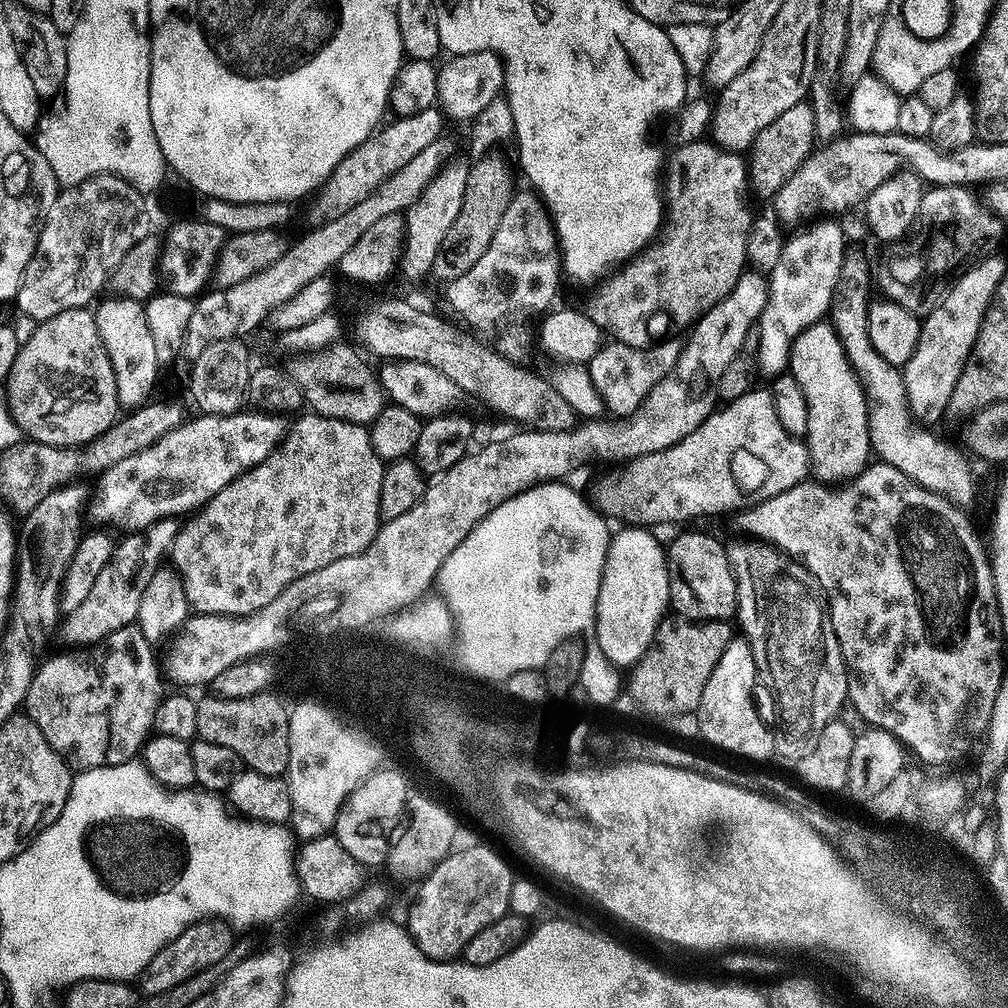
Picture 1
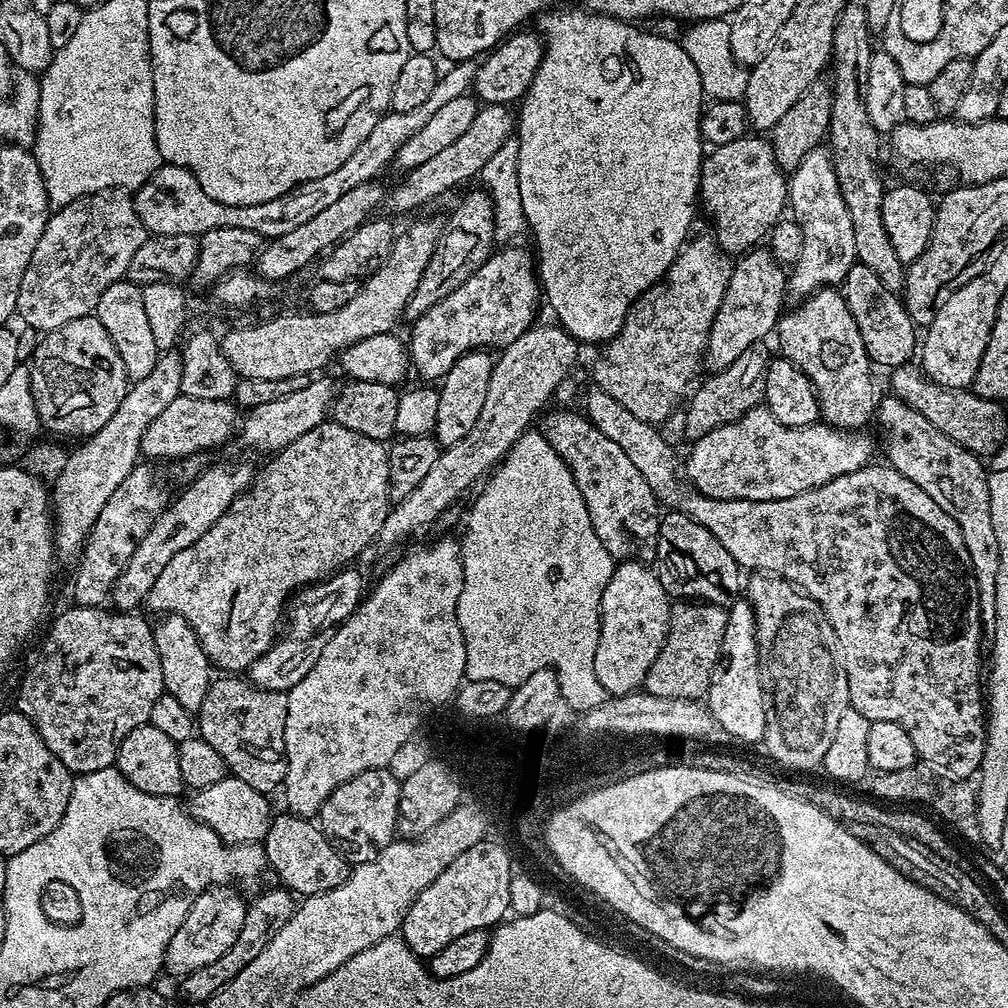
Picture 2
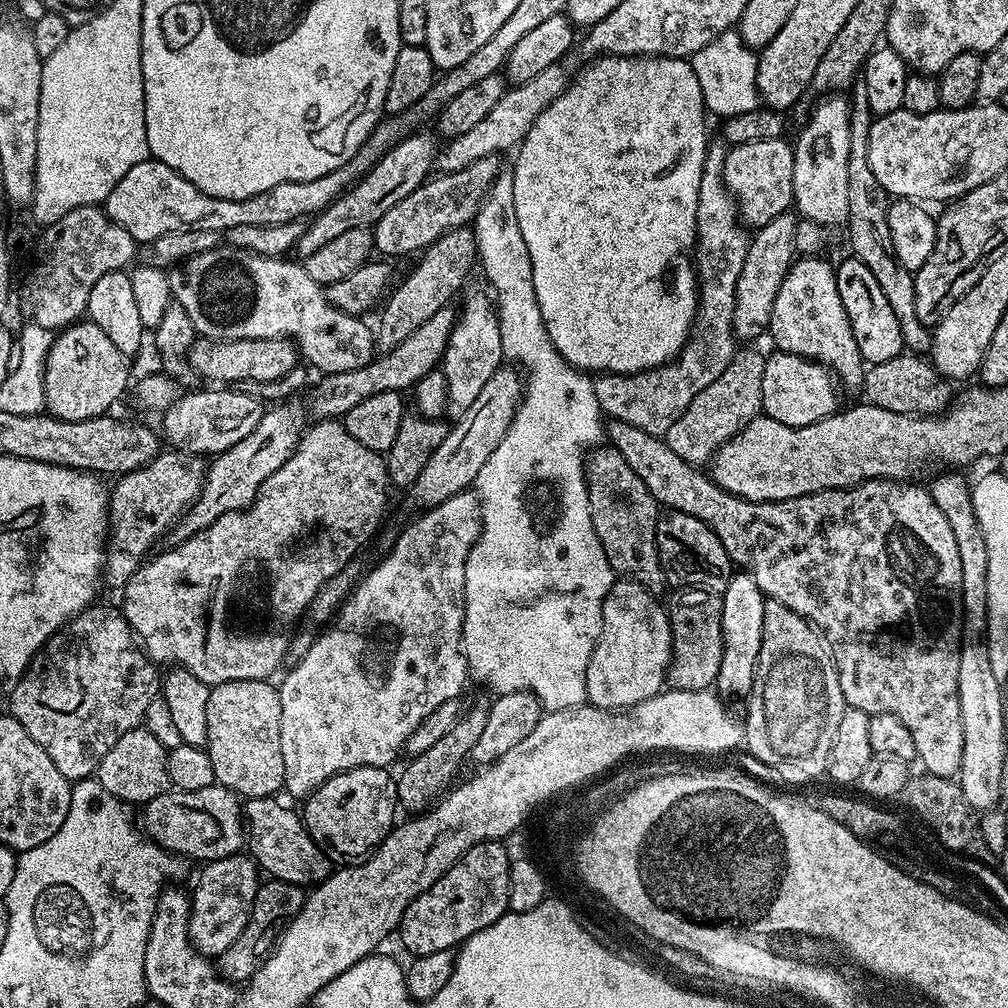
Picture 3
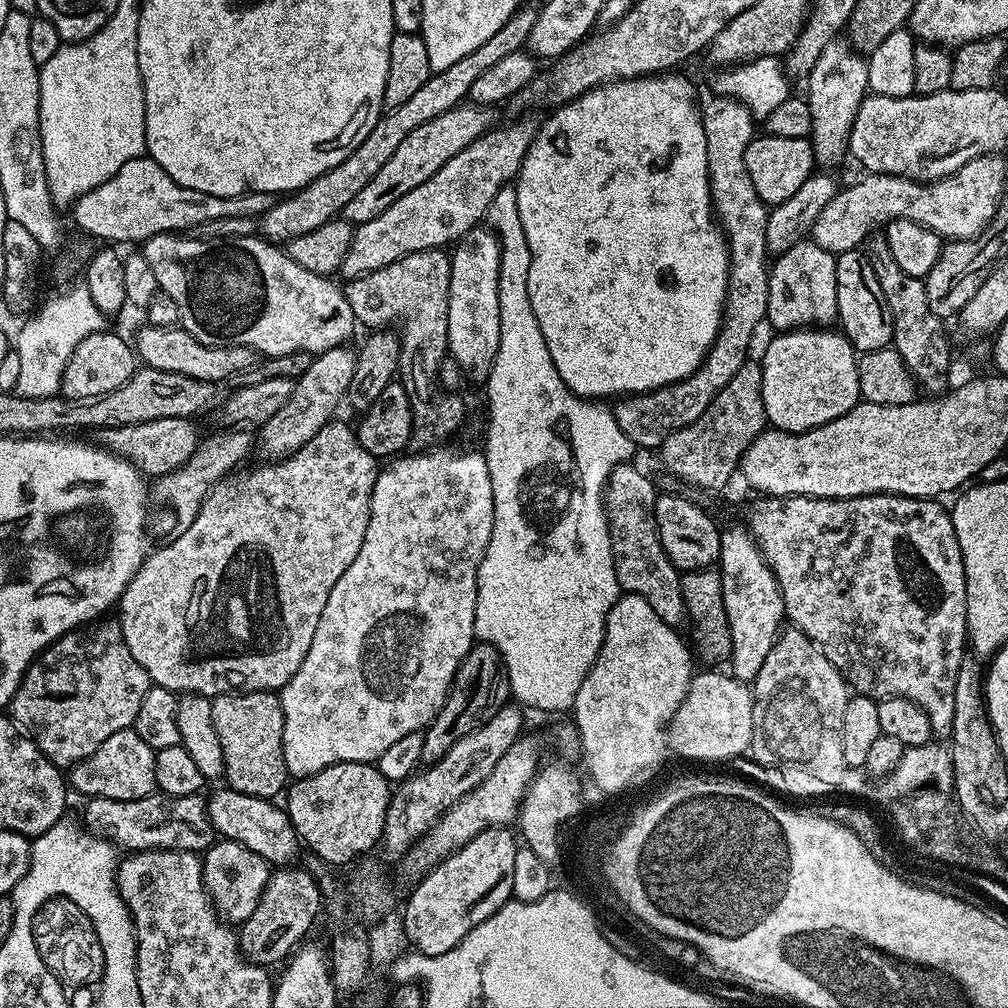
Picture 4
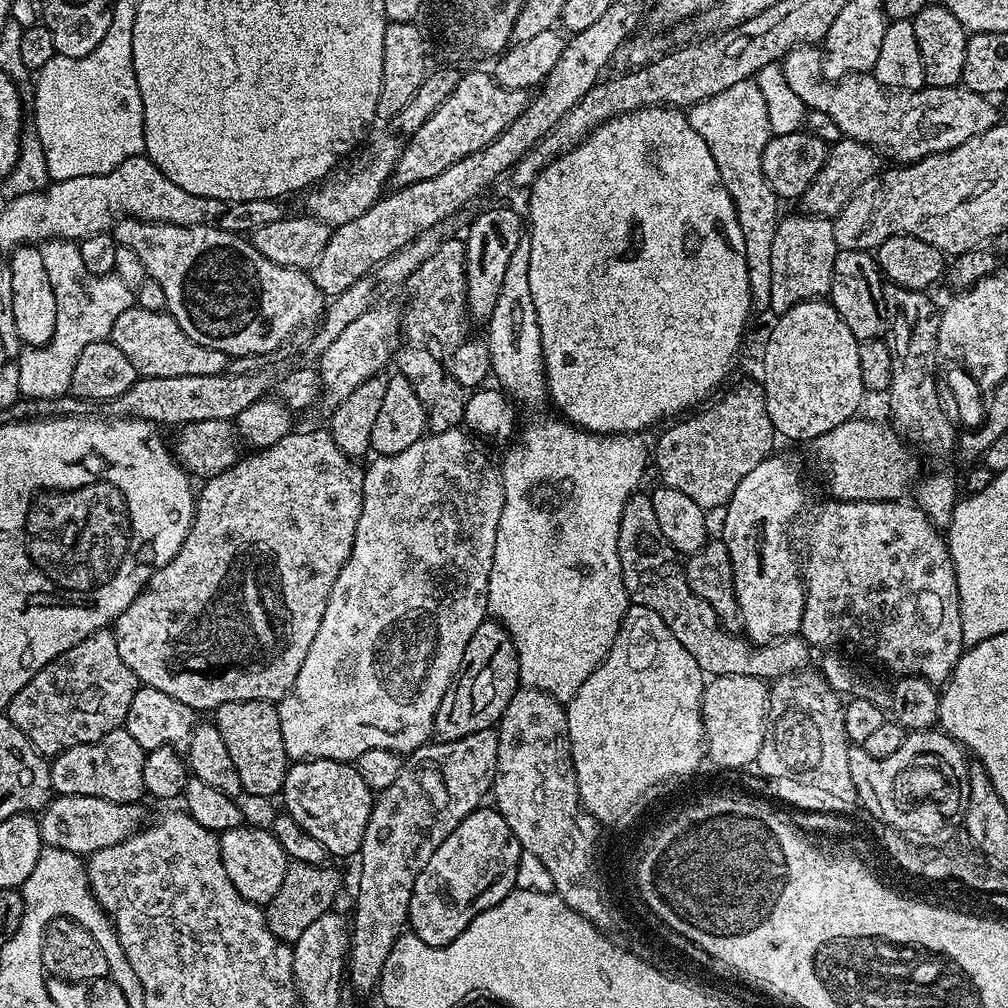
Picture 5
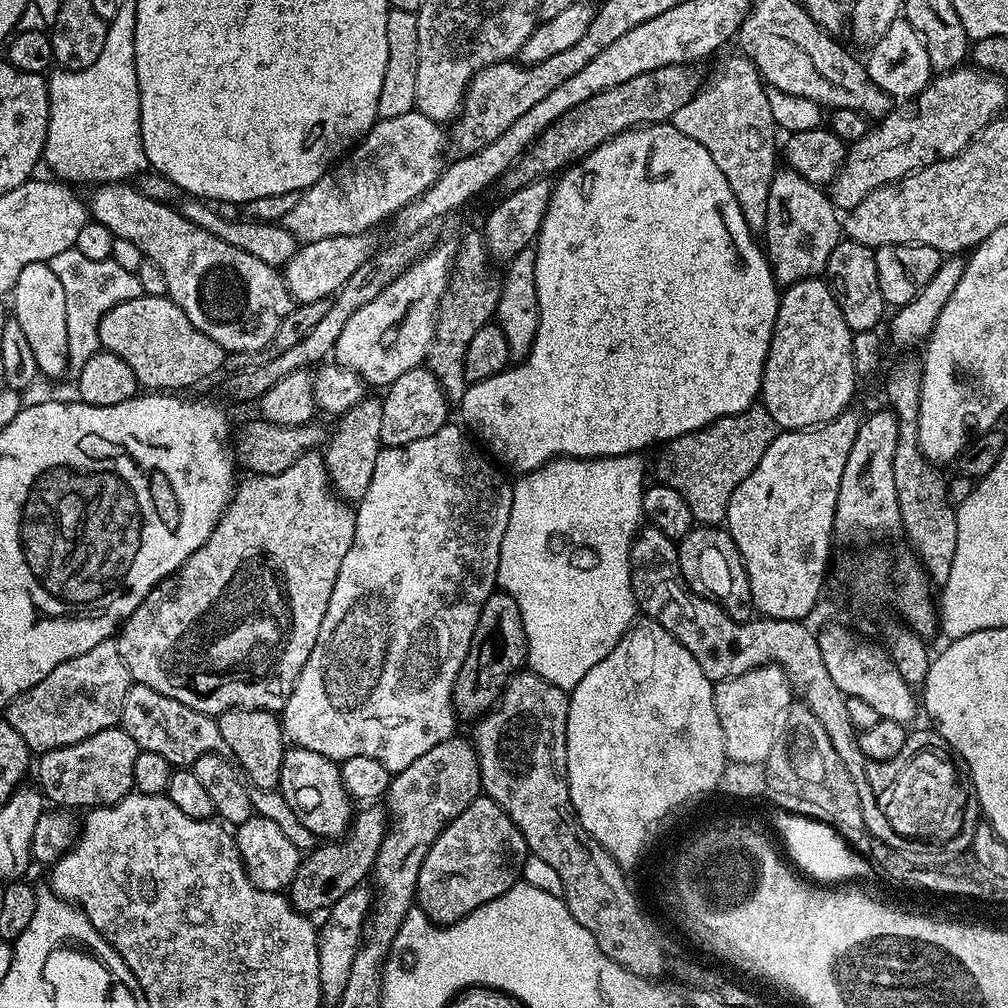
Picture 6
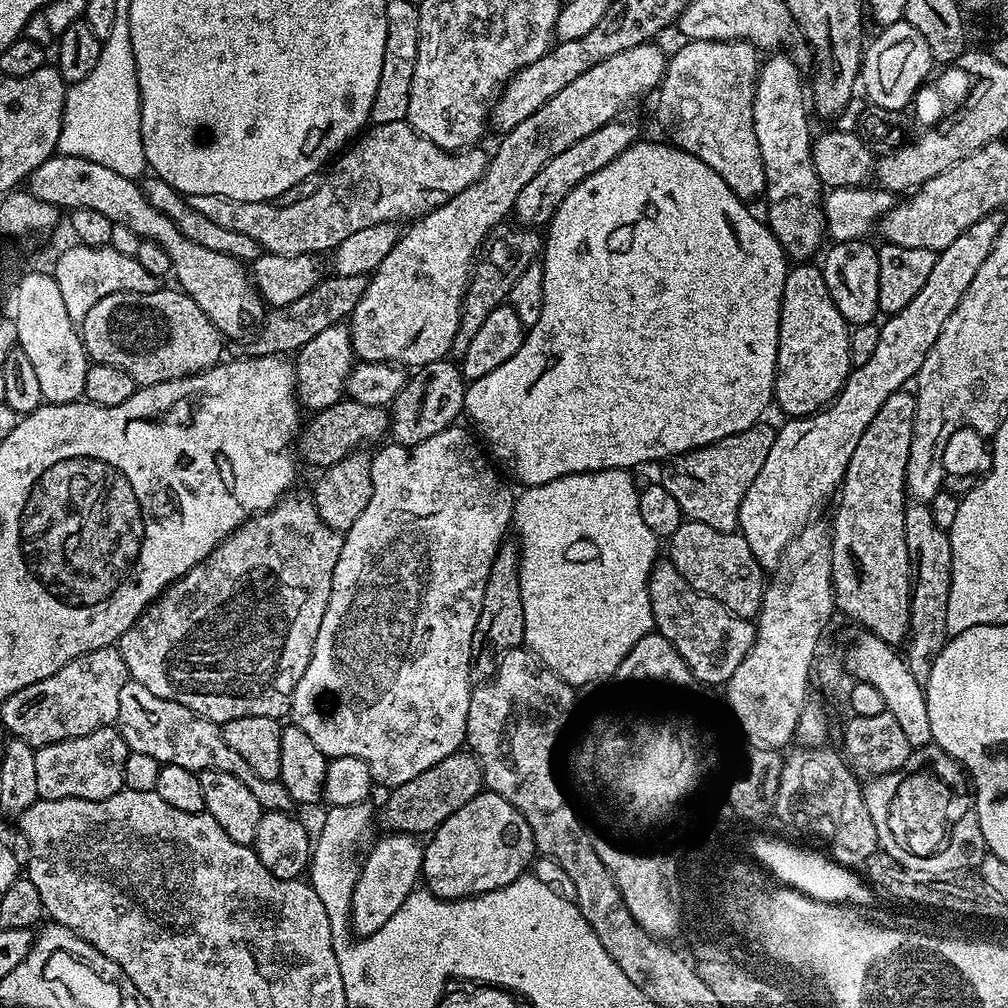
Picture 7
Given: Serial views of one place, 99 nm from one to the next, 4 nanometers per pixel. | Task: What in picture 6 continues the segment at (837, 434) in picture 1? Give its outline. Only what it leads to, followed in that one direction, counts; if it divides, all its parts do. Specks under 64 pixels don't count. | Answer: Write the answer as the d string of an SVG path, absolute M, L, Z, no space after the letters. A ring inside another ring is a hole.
M781 167L770 182L770 198L766 198L766 226L762 229L766 255L772 273L776 275L777 285L787 286L819 277L827 269L830 254L834 254L834 246L838 246L841 239L842 220L838 210L832 205L829 193L819 184L806 182L806 178L802 178L802 174L794 169Z

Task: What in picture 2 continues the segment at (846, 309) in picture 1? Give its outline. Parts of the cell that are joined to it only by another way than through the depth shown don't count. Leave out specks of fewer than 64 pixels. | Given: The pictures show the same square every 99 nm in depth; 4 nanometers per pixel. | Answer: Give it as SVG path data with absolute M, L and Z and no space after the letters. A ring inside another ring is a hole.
M895 394L881 399L874 413L875 423L880 423L884 435L884 452L887 463L897 468L914 486L926 490L958 526L962 542L972 563L972 577L976 580L976 597L980 603L980 619L984 622L996 618L996 578L998 576L998 542L994 534L994 522L990 514L988 476L981 457L968 452L958 442L946 438L942 430L930 426L913 408L906 406Z

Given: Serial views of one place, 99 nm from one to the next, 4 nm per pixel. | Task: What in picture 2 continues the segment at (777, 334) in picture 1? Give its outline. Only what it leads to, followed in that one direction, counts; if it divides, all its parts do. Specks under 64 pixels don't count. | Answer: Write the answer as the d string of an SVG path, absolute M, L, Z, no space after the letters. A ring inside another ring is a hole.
M827 147L810 150L810 154L806 154L806 158L802 158L802 162L791 172L788 204L791 215L800 225L801 252L786 276L787 295L807 298L819 288L843 285L849 270L857 263L854 226L850 226L850 214L834 174L832 153Z

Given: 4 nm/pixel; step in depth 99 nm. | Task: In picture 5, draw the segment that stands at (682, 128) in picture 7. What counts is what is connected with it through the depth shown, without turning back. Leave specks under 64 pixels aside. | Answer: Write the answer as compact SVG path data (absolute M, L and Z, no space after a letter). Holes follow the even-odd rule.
M755 79L743 80L730 86L730 90L722 90L722 94L714 94L708 100L691 105L687 109L686 115L690 126L694 126L694 130L698 130L698 135L701 136L702 142L706 142L706 146L714 158L714 166L734 202L738 226L742 226L742 238L746 242L748 251L748 273L752 287L753 309L767 309L770 302L770 249L774 247L774 234L782 211L780 212L779 206L781 207L781 205L778 203L776 192L770 186L770 182L766 182L766 174L762 172L762 150L766 150L766 142L773 137L768 121L766 98L762 98L762 90Z

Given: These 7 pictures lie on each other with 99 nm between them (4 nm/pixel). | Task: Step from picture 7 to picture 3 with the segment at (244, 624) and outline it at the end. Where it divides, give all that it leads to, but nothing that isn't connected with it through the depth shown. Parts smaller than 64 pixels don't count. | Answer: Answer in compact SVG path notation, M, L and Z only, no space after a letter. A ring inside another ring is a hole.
M322 420L313 423L300 437L300 444L286 462L286 466L274 470L274 474L270 474L270 478L266 478L266 482L262 482L256 500L249 508L242 512L222 514L222 518L218 518L218 522L206 526L206 530L194 534L186 542L169 547L167 549L169 552L145 559L136 573L126 581L122 587L122 594L124 594L122 611L126 622L132 627L132 632L136 635L136 639L140 641L140 647L152 659L153 664L157 666L168 664L167 666L188 668L190 674L194 674L194 678L198 678L210 686L222 682L272 678L272 675L279 670L284 656L286 660L290 652L290 641L294 632L288 627L300 615L303 617L307 613L312 599L318 594L320 587L330 578L334 578L334 574L338 574L338 570L342 570L347 564L353 563L357 559L356 551L375 534L376 527L379 526L380 519L384 516L384 507L388 504L388 488L390 489L388 466L381 453L366 450L366 446L362 446L362 442L358 442L358 438L354 438L354 434L350 434L344 429L340 420ZM267 616L268 628L228 628L228 620L264 620Z

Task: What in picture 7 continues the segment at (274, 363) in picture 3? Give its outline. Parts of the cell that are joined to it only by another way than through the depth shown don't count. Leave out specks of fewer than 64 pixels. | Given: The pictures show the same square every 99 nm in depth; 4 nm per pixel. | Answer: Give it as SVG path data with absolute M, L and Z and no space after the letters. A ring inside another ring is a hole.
M119 292L102 298L79 325L80 339L94 364L118 366L137 386L193 376L221 363L226 340L185 292Z

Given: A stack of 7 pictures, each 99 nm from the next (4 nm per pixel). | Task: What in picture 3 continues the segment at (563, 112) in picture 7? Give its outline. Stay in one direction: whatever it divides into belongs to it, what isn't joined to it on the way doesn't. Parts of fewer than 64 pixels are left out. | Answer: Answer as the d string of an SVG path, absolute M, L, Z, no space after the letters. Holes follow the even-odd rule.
M289 398L283 402L276 402L265 411L262 422L242 442L234 442L230 450L217 452L214 459L207 465L204 473L204 485L196 501L189 506L188 511L176 521L174 527L167 533L169 545L175 546L186 542L194 534L206 530L222 514L242 512L249 508L256 500L258 490L274 470L286 466L286 462L294 454L300 444L300 437L306 431L306 408L299 399Z

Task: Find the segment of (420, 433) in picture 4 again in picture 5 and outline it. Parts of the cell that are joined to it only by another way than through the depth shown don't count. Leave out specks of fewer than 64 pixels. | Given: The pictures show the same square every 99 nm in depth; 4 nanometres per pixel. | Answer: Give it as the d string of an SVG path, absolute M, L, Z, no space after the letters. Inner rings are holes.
M446 238L406 283L412 297L408 309L402 312L402 339L394 353L394 364L400 367L399 375L407 378L410 386L414 386L414 394L421 399L428 415L429 433L454 430L464 424L468 396L465 388L458 386L449 374L445 356L469 335L465 262L464 240Z

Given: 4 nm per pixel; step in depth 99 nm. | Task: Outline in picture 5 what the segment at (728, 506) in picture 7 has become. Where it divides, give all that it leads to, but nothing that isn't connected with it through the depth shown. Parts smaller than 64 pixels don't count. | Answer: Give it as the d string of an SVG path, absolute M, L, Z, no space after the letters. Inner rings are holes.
M759 379L734 385L717 404L711 404L700 410L705 412L697 411L692 414L697 416L689 415L684 418L689 420L681 419L676 422L681 424L661 434L656 448L654 444L654 468L656 464L663 487L682 490L682 494L698 502L700 508L720 510L727 505L738 482L742 482L758 462L773 455L772 443L778 440L778 433L770 422L764 385Z

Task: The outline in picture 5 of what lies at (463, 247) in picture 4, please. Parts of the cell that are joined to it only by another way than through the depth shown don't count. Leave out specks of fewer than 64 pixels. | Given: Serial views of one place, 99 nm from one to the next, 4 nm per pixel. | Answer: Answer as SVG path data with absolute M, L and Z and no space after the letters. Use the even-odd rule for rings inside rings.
M488 208L480 212L472 220L468 228L468 236L464 240L466 254L466 298L468 314L473 321L487 321L494 314L494 306L498 298L498 286L502 286L502 278L506 275L506 265L510 263L510 254L522 239L526 224L512 208Z

